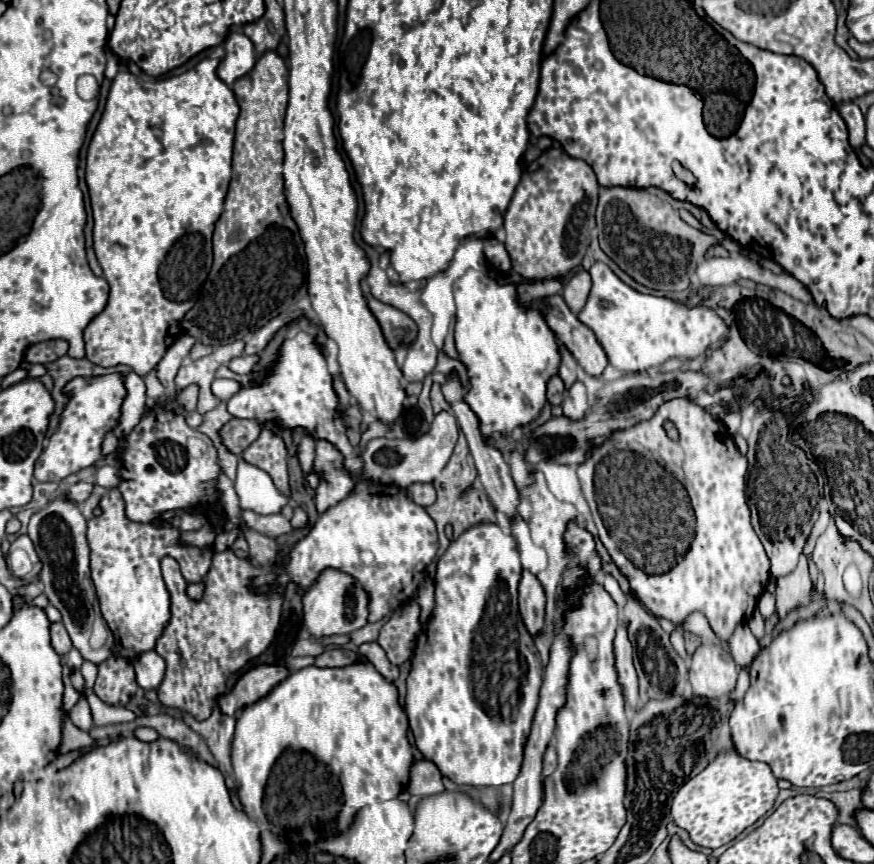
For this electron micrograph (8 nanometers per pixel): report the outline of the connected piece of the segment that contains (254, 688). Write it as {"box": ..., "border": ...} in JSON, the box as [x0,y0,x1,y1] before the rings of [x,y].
{"box":[216,665,288,715],"border":[[[258,665],[250,671],[246,671],[234,689],[228,695],[220,695],[216,699],[220,711],[224,715],[234,715],[238,709],[254,703],[256,699],[268,695],[270,689],[274,689],[282,679],[288,677],[286,667],[276,667],[276,665]]]}

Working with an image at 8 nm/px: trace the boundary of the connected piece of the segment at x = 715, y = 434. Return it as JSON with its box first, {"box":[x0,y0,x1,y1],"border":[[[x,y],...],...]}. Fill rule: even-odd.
{"box":[578,399,770,641],"border":[[[672,399],[664,407],[660,407],[650,421],[642,421],[632,429],[616,433],[610,441],[604,443],[604,447],[596,449],[584,465],[578,467],[580,485],[594,515],[600,541],[608,549],[622,575],[630,581],[630,589],[638,595],[640,603],[644,603],[656,617],[664,617],[672,623],[682,623],[690,613],[700,611],[706,615],[710,629],[722,641],[728,641],[734,629],[750,619],[770,577],[766,551],[750,523],[750,509],[746,505],[744,491],[746,469],[748,461],[738,453],[724,423],[720,419],[714,419],[688,399]],[[664,421],[672,421],[676,425],[676,429],[680,431],[680,441],[672,441],[666,435]],[[625,447],[628,451],[674,471],[674,475],[678,475],[678,479],[686,483],[686,491],[690,491],[696,518],[694,543],[684,559],[666,575],[650,577],[644,571],[638,571],[638,567],[634,567],[618,551],[616,543],[608,537],[608,531],[602,525],[602,517],[594,499],[594,469],[602,461],[602,455]]]}

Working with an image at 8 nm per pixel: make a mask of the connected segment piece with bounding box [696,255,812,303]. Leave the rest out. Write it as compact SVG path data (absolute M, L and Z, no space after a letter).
M730 255L730 257L710 257L704 259L696 275L702 285L706 287L718 287L718 285L732 285L738 279L752 279L756 283L768 285L772 289L780 289L788 295L794 295L794 299L800 299L804 303L812 303L812 295L806 291L802 283L798 283L792 275L782 273L774 275L772 271L760 267L756 261L744 257L744 255Z

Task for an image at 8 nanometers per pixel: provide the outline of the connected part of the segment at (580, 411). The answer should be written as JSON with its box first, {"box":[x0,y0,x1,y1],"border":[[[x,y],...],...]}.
{"box":[562,381,588,419],"border":[[[576,381],[568,389],[568,395],[564,395],[564,401],[562,401],[562,409],[568,419],[584,417],[584,413],[588,411],[588,393],[586,393],[586,387],[582,381]]]}

